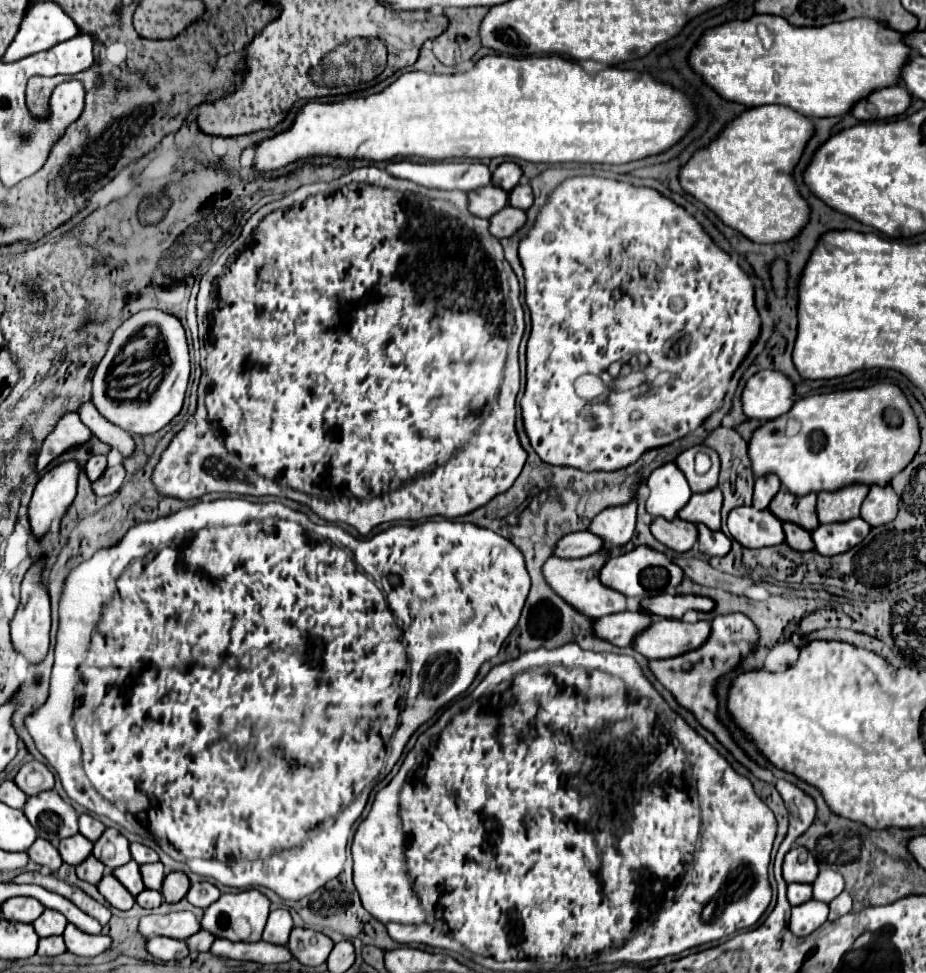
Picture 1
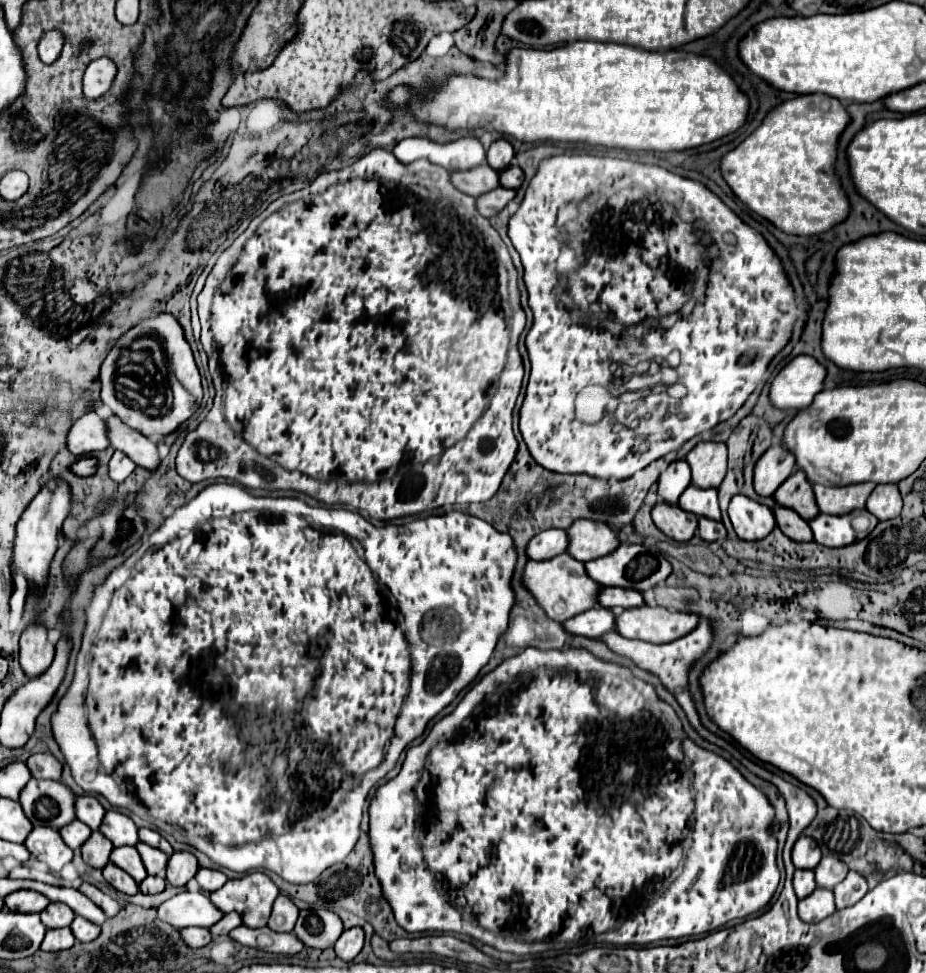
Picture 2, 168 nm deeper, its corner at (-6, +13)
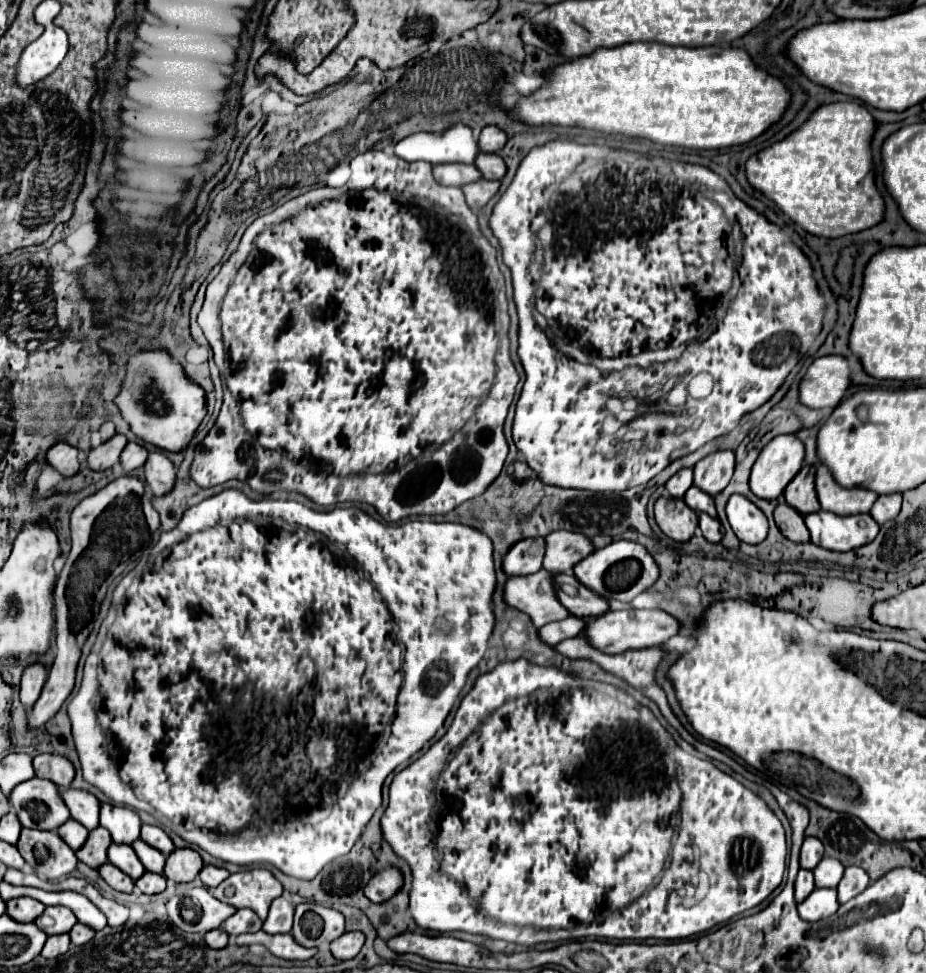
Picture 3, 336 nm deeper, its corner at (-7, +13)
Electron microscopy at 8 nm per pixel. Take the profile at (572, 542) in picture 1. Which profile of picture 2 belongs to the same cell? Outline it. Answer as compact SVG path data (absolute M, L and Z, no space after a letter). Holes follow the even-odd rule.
M547 529L529 541L527 557L529 559L549 559L549 557L565 553L567 547L569 547L569 535L565 529Z

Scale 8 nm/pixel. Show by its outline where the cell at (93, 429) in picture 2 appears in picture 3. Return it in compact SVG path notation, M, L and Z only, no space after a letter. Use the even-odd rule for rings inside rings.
M114 435L114 439L110 439L110 443L102 443L98 447L92 447L92 451L88 453L88 467L92 471L106 471L110 467L114 467L120 461L120 453L126 447L126 437L124 435Z

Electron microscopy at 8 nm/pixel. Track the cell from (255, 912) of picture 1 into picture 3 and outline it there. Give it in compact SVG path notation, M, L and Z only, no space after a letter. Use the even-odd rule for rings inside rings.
M268 869L232 873L228 879L222 881L218 889L214 889L216 899L230 903L236 909L242 907L254 909L262 921L268 915L270 903L280 895L282 895L282 885Z

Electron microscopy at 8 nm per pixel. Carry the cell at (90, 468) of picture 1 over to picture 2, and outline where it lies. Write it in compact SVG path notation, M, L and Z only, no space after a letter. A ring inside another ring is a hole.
M93 455L81 457L75 465L73 465L73 473L77 473L79 477L89 477L97 471L97 459Z

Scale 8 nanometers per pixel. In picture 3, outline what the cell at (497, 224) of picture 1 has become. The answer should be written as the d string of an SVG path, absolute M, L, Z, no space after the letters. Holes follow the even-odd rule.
M478 179L478 181L472 181L468 185L462 187L464 191L464 197L466 197L466 203L470 209L478 211L480 207L484 207L498 191L500 187L500 181L488 181L488 179Z

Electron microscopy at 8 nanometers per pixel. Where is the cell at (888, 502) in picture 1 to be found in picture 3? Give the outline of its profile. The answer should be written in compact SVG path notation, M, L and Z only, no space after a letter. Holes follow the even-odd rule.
M892 493L892 495L880 495L878 501L874 503L874 507L870 509L870 515L876 519L878 525L884 525L886 521L894 519L900 511L902 505L902 495L900 493Z

